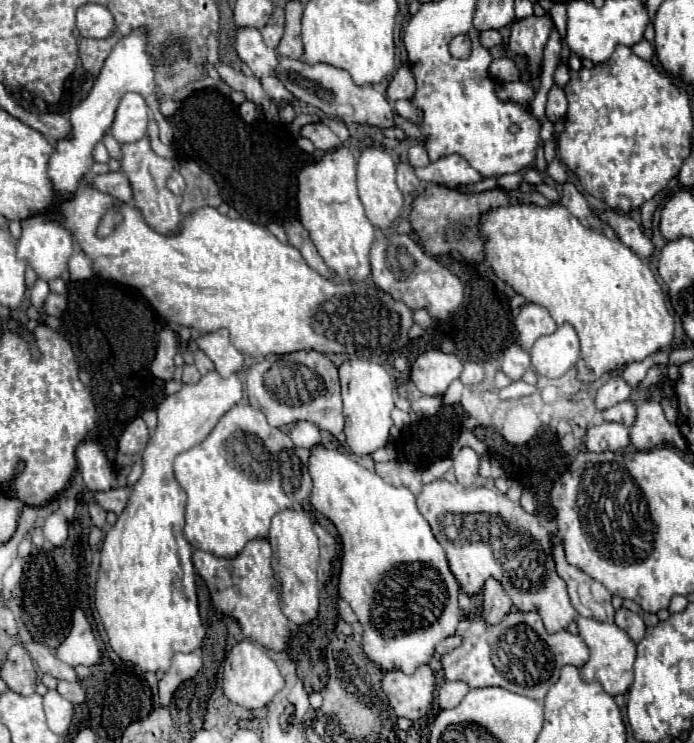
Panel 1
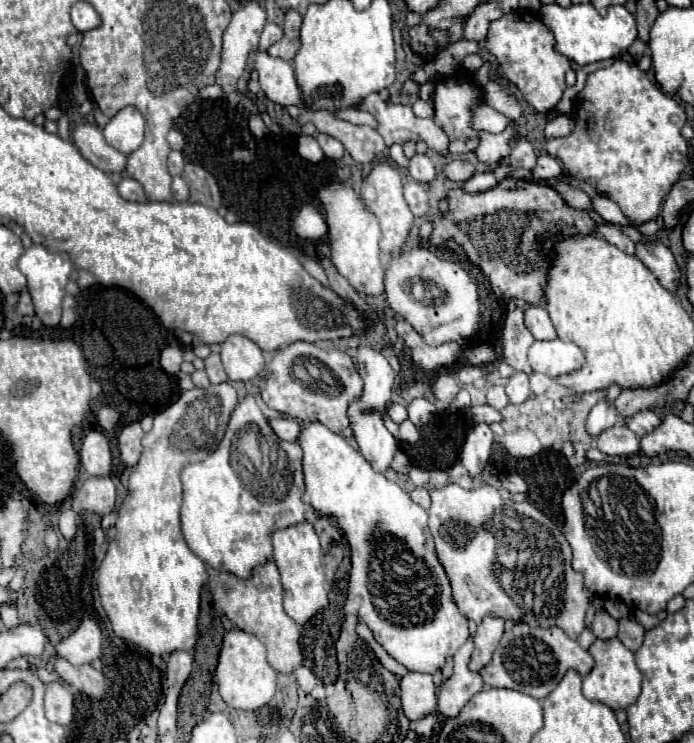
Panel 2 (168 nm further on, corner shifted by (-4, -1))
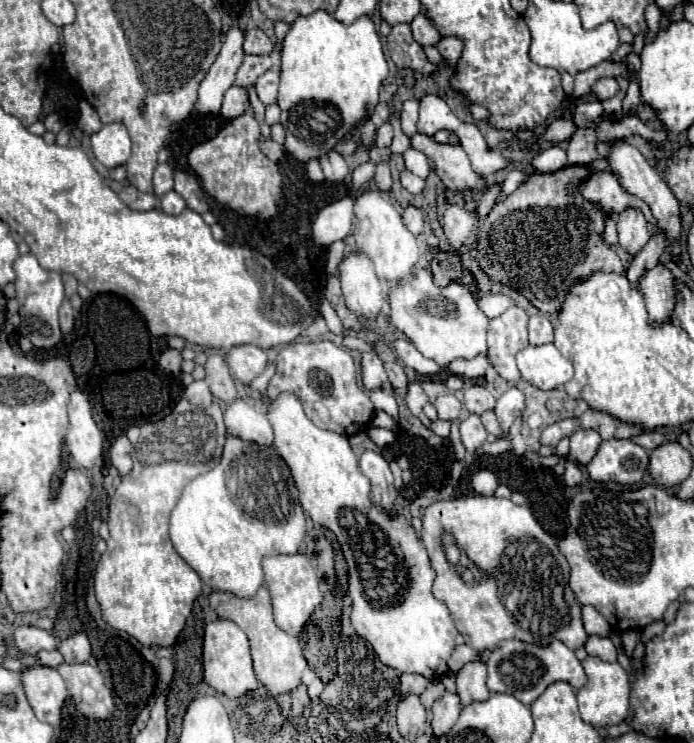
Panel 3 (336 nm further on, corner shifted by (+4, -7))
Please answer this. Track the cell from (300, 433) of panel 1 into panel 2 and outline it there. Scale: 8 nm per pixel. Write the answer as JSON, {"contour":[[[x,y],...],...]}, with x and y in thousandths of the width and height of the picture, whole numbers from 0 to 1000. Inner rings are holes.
{"contour":[[[395,560],[395,563],[386,563],[386,568],[389,568],[389,576],[401,584],[401,590],[418,592],[418,595],[427,595],[429,592],[432,568],[427,563],[418,563],[418,560]]]}

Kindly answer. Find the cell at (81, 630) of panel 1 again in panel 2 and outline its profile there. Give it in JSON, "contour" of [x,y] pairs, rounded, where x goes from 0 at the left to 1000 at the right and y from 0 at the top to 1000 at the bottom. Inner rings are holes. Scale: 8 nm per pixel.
{"contour":[[[121,832],[112,848],[107,848],[98,859],[92,859],[81,878],[95,886],[107,896],[130,894],[147,880],[147,851],[135,832]]]}

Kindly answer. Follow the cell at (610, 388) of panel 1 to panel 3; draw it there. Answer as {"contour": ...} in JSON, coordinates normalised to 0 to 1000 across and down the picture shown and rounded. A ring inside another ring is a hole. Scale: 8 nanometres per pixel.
{"contour":[[[830,579],[821,587],[821,611],[830,622],[836,624],[847,624],[853,619],[853,614],[859,611],[862,600],[865,600],[867,590],[859,579]]]}

